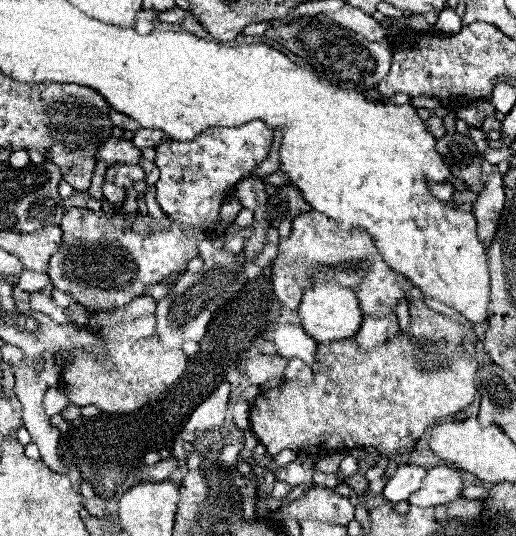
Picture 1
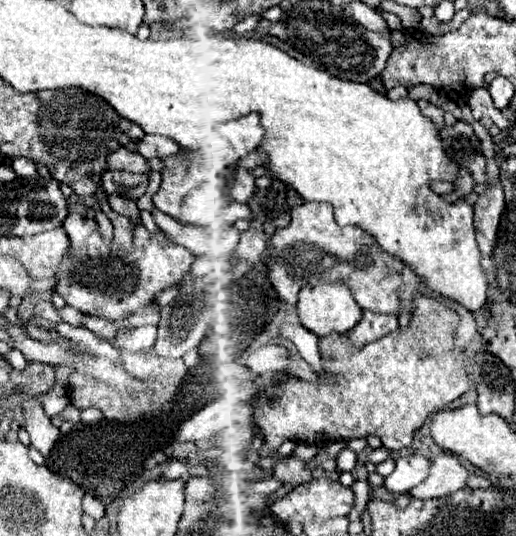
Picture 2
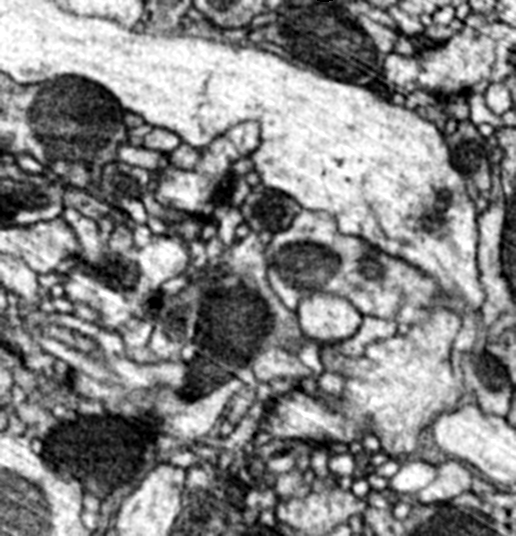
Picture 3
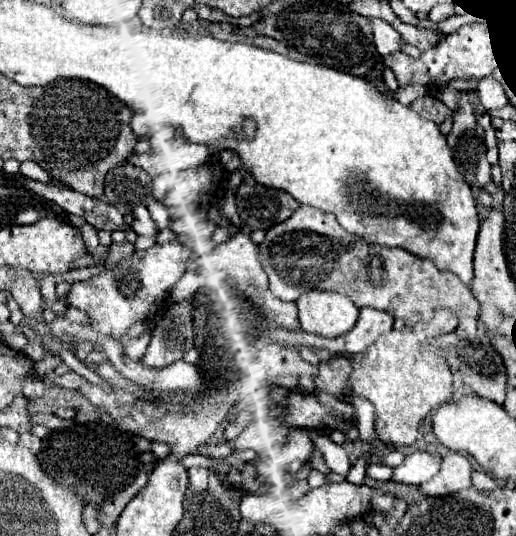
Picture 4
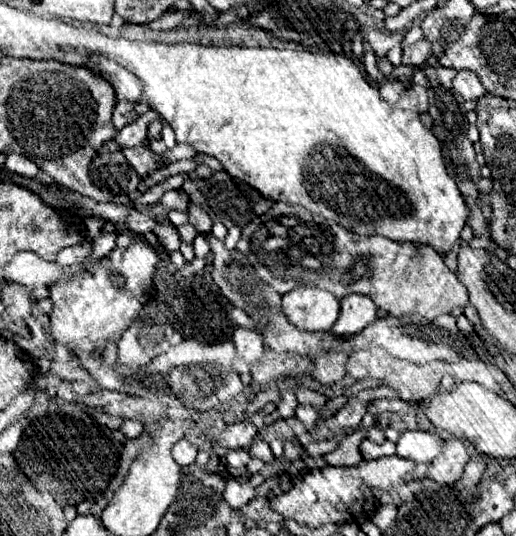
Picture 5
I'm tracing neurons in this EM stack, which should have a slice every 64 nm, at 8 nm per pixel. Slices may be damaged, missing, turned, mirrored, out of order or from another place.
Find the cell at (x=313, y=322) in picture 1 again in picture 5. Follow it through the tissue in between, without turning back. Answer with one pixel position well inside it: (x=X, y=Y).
(x=311, y=309)

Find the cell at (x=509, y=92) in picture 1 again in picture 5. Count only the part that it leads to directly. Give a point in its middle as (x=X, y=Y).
(x=469, y=85)

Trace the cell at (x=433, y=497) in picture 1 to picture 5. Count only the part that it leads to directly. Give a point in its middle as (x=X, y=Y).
(x=448, y=469)

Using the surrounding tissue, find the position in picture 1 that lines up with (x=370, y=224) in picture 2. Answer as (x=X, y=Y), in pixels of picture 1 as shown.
(x=371, y=231)

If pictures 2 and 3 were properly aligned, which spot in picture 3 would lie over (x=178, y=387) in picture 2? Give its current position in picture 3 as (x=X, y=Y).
(x=177, y=380)

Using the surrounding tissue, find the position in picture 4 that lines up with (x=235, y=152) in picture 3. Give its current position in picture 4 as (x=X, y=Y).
(x=233, y=147)

